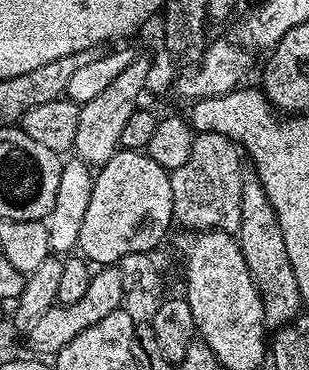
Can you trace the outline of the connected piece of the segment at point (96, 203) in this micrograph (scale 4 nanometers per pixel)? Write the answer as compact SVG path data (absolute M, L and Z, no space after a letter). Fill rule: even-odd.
M120 148L110 160L98 167L94 175L92 195L89 196L89 206L81 225L78 253L88 263L98 264L100 267L116 265L125 256L133 256L133 252L151 254L154 246L166 236L167 229L173 226L174 216L173 188L168 170L144 151Z

